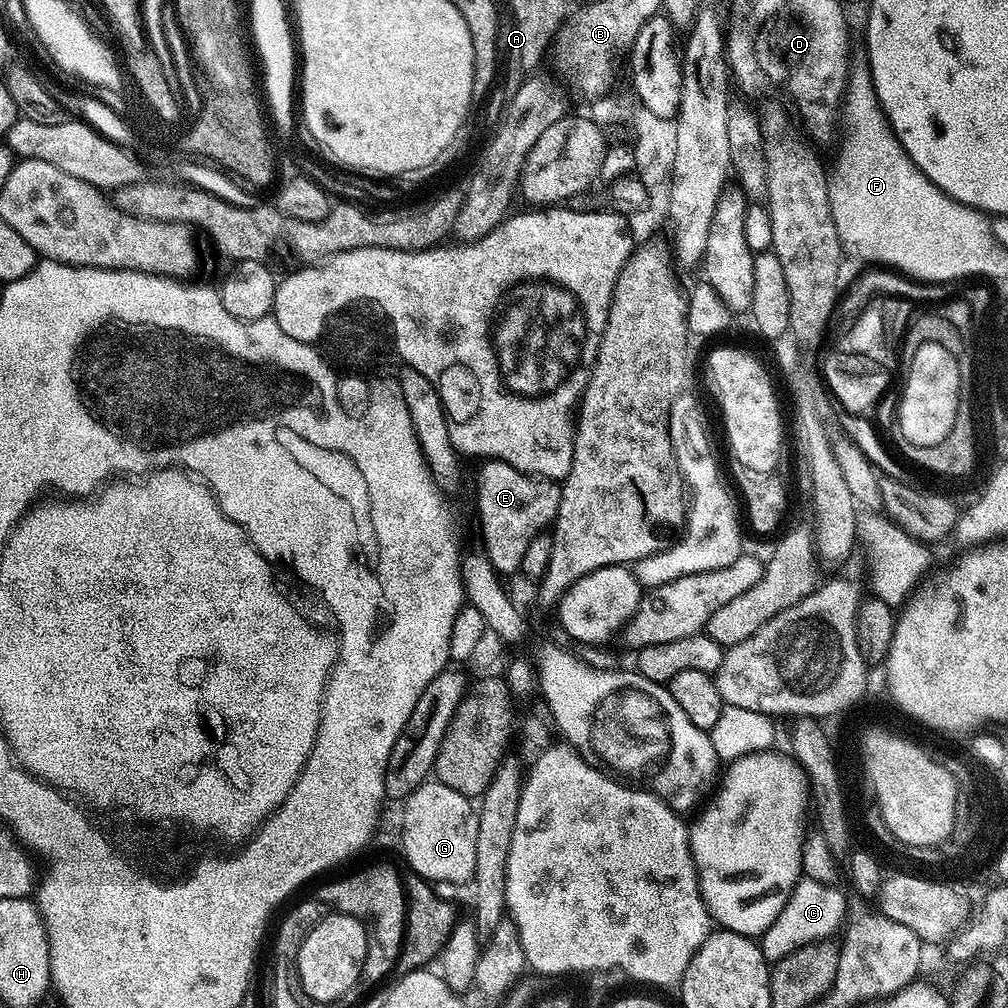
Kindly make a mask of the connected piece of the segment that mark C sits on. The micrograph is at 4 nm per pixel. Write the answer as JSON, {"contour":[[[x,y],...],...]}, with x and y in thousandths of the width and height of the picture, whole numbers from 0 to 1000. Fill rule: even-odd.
{"contour":[[[798,871],[790,878],[785,890],[777,900],[776,906],[769,912],[754,931],[757,948],[763,955],[770,955],[780,946],[787,945],[798,938],[809,937],[813,933],[822,932],[836,918],[839,908],[839,891],[831,883],[832,880],[808,875]]]}

